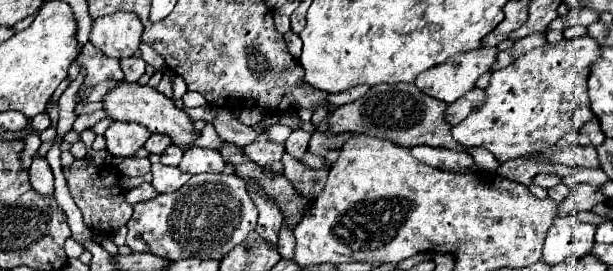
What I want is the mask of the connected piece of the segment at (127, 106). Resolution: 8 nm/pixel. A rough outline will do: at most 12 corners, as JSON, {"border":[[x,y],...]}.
{"border":[[122,82],[102,98],[108,118],[192,144],[192,118],[152,86]]}

